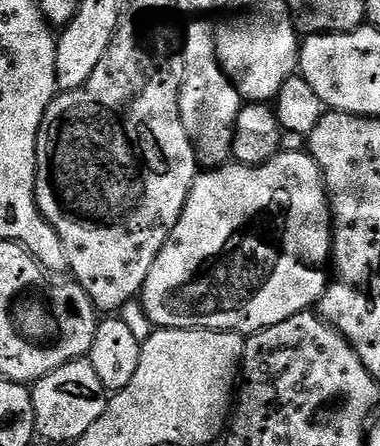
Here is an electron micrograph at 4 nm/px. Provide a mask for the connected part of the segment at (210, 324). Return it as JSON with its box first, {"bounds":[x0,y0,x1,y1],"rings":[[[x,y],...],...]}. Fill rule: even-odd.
{"bounds":[139,150,333,336],"rings":[[[281,150],[270,162],[265,162],[262,166],[226,164],[220,168],[209,168],[198,173],[171,236],[167,236],[165,246],[159,252],[155,264],[151,264],[151,272],[147,272],[147,280],[141,289],[139,303],[153,328],[162,330],[232,330],[242,336],[257,334],[260,330],[271,328],[291,316],[304,314],[320,303],[321,297],[325,294],[325,287],[331,281],[327,267],[331,262],[332,244],[333,232],[329,212],[329,195],[325,192],[325,182],[321,178],[321,170],[305,150],[299,152]]]}

